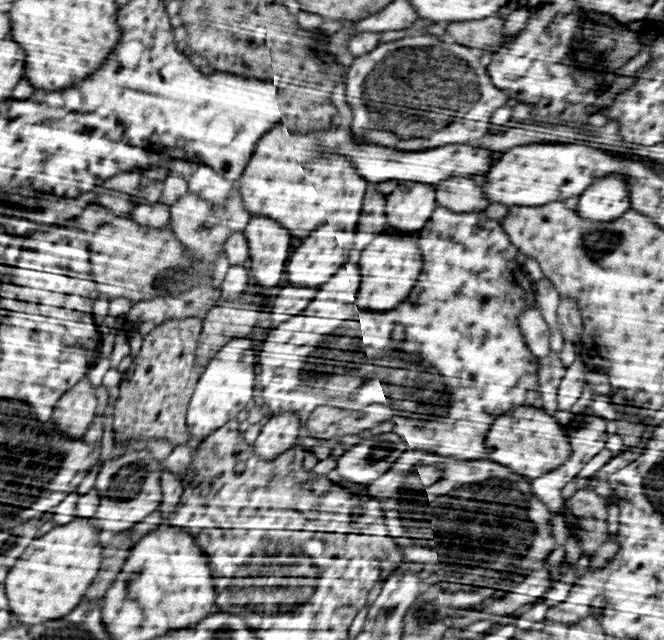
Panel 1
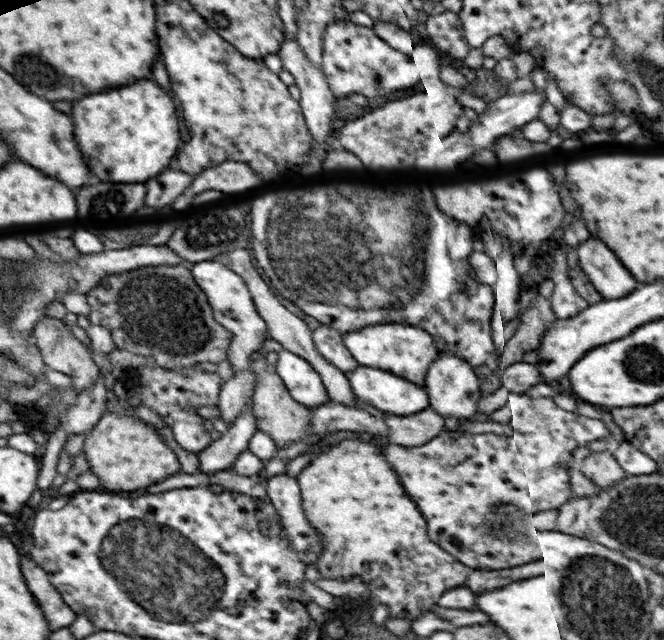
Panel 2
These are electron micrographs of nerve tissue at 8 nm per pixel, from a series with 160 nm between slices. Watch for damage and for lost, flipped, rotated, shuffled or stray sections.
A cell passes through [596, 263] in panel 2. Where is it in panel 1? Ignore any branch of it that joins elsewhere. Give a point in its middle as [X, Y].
[605, 197]

